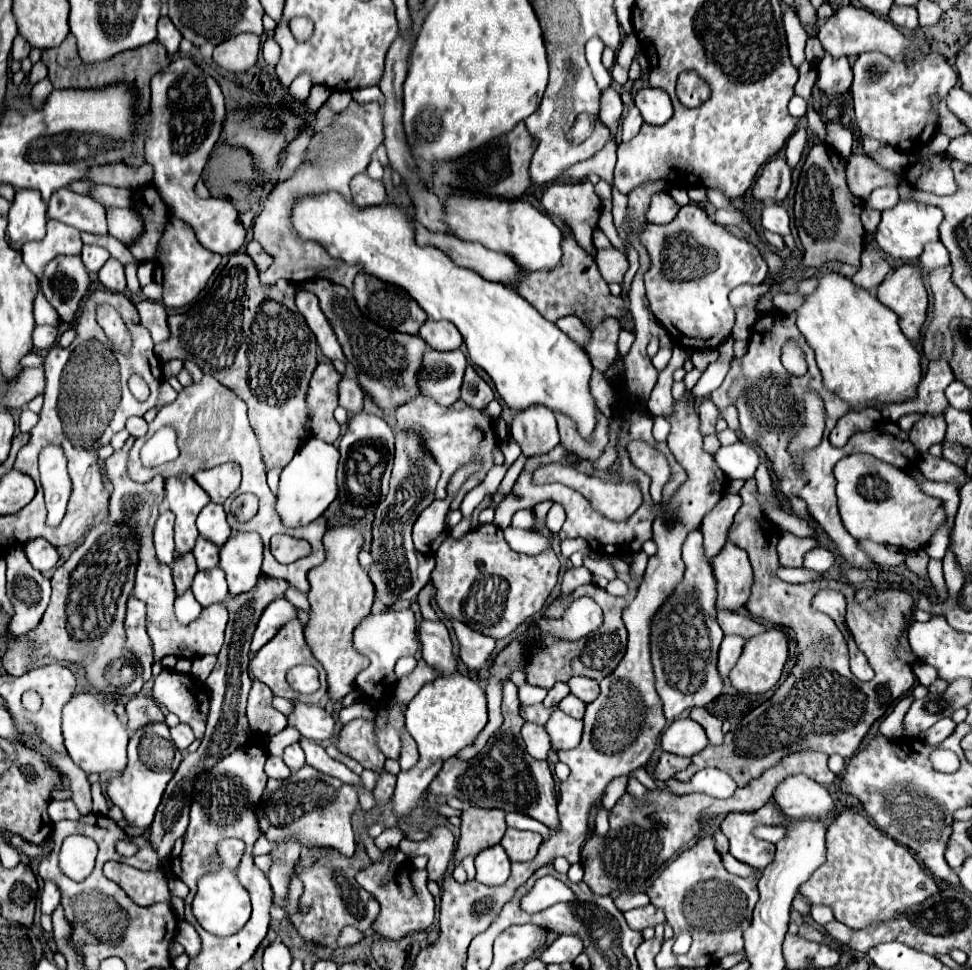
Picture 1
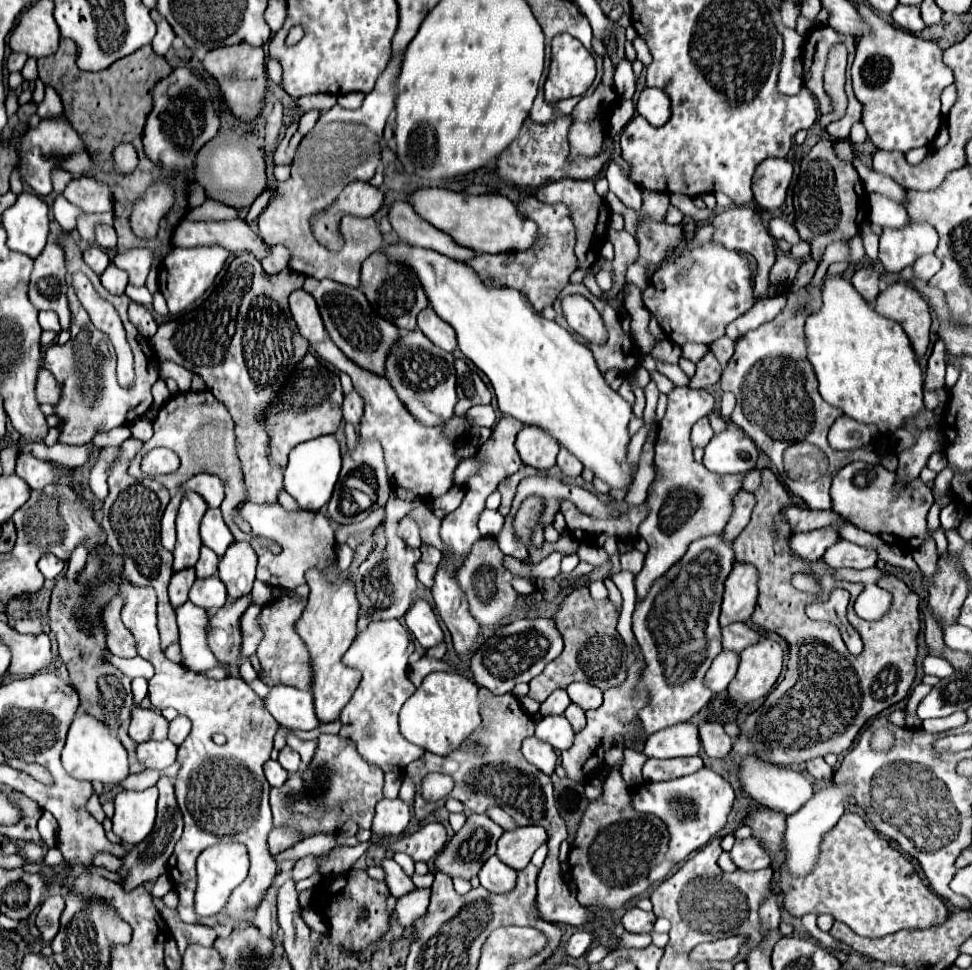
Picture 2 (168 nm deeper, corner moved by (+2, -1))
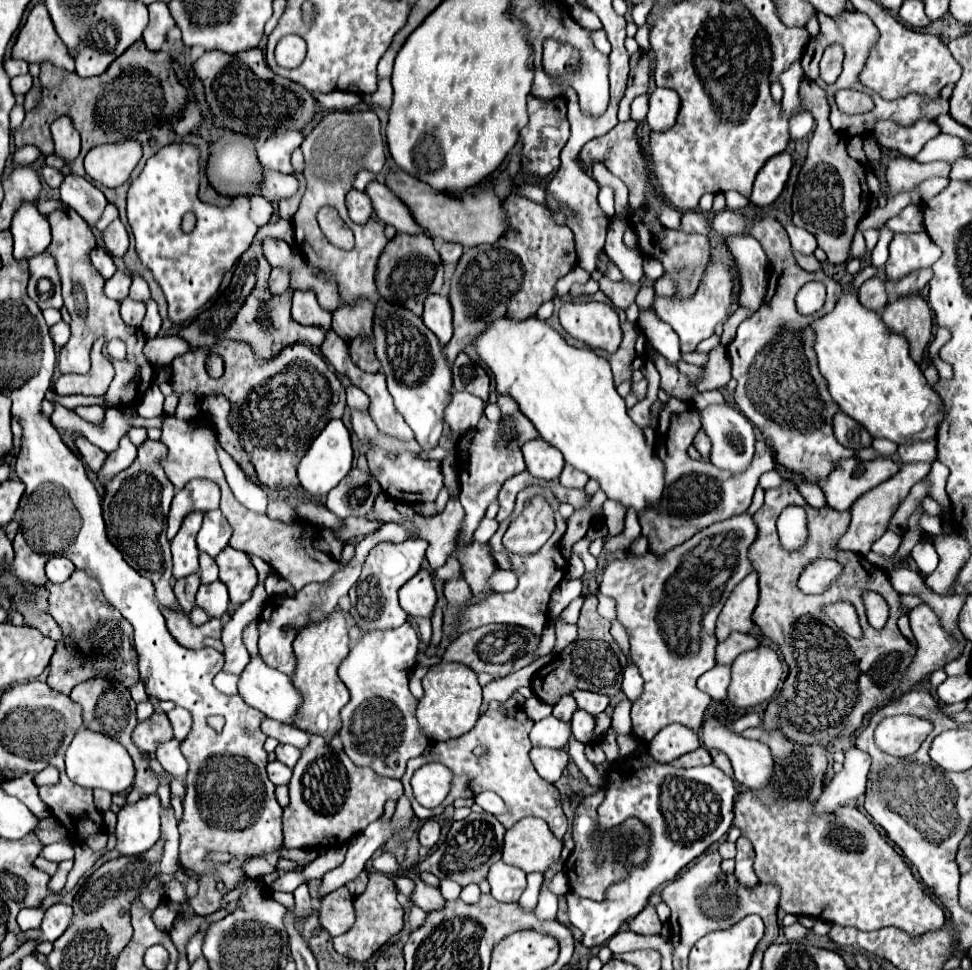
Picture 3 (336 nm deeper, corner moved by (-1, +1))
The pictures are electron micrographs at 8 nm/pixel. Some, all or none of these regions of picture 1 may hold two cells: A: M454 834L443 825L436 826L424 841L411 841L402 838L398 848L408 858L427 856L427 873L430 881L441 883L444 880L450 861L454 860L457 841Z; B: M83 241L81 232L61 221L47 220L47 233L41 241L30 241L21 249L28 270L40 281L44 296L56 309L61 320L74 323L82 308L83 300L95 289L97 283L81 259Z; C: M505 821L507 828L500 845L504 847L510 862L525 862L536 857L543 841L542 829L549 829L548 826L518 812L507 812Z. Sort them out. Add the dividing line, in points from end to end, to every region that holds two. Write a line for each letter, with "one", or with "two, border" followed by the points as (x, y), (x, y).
A: one
B: two, border (80, 256), (57, 256), (43, 269), (40, 280)
C: two, border (507, 827), (536, 831), (540, 836)

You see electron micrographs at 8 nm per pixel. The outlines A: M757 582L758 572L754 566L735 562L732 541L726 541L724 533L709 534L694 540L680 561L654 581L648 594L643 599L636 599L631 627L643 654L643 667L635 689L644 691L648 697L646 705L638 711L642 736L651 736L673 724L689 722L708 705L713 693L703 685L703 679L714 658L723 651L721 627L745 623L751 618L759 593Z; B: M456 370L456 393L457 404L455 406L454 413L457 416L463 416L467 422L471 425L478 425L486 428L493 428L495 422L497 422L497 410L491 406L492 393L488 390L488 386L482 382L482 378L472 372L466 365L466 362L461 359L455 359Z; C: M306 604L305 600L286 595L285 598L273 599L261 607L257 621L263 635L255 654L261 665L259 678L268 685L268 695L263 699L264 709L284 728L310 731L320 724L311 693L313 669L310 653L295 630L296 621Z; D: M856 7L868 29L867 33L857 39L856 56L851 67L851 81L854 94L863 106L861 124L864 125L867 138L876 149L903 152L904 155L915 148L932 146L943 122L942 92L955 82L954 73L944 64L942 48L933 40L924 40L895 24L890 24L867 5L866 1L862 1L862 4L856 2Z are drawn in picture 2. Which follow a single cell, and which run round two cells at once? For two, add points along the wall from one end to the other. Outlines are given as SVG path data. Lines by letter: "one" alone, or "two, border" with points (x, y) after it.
A: two, border (735, 562), (724, 580), (724, 589), (718, 614), (718, 623), (721, 626)
B: two, border (489, 404), (473, 405), (465, 413), (465, 416)
C: two, border (268, 685), (271, 683), (284, 683), (310, 691)
D: one

